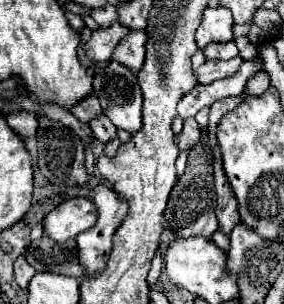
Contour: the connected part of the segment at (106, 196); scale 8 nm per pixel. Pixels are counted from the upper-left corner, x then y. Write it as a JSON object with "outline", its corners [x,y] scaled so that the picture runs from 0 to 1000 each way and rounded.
{"outline":[[[345,605],[324,625],[317,658],[338,678],[345,724],[331,750],[289,763],[268,783],[282,822],[282,868],[303,882],[303,908],[324,908],[373,875],[394,816],[394,776],[444,711],[444,671],[415,658],[415,632],[373,618],[366,605]]]}

